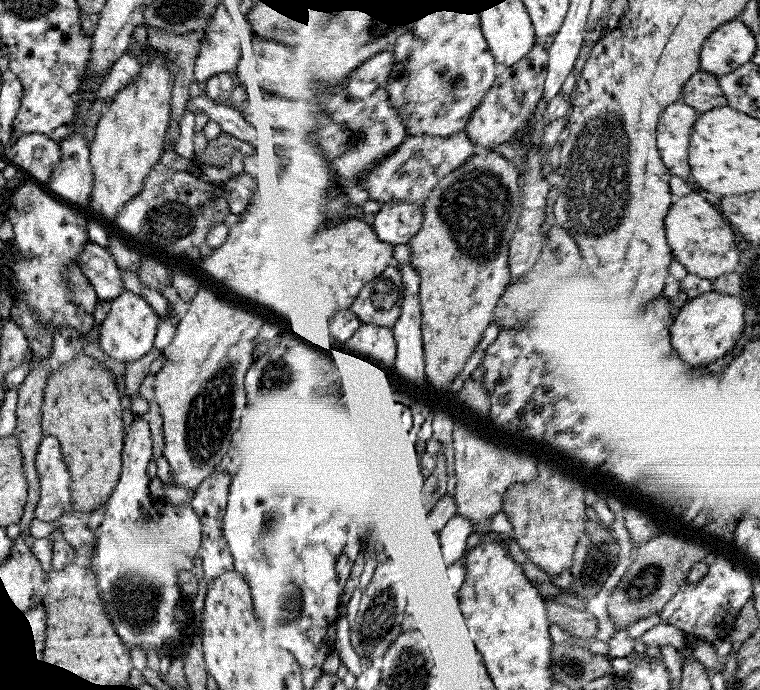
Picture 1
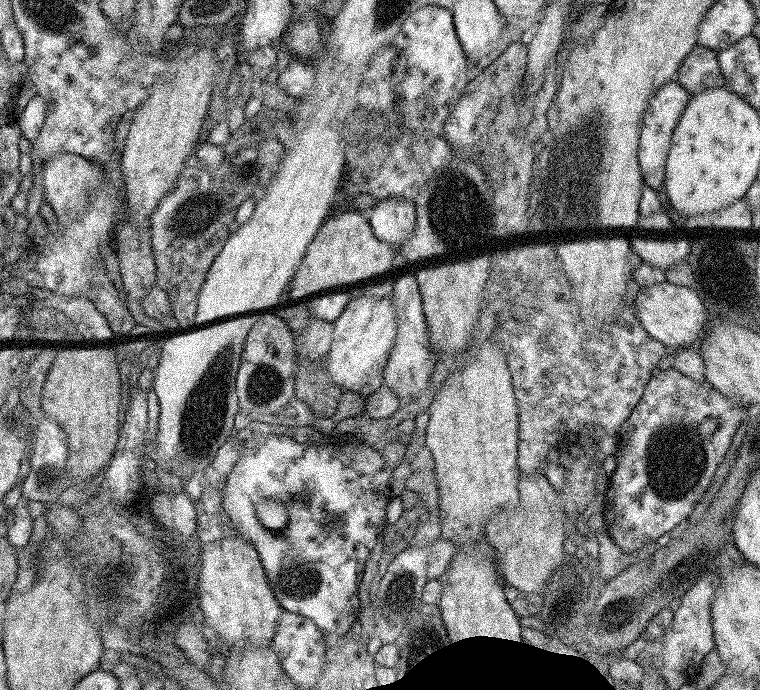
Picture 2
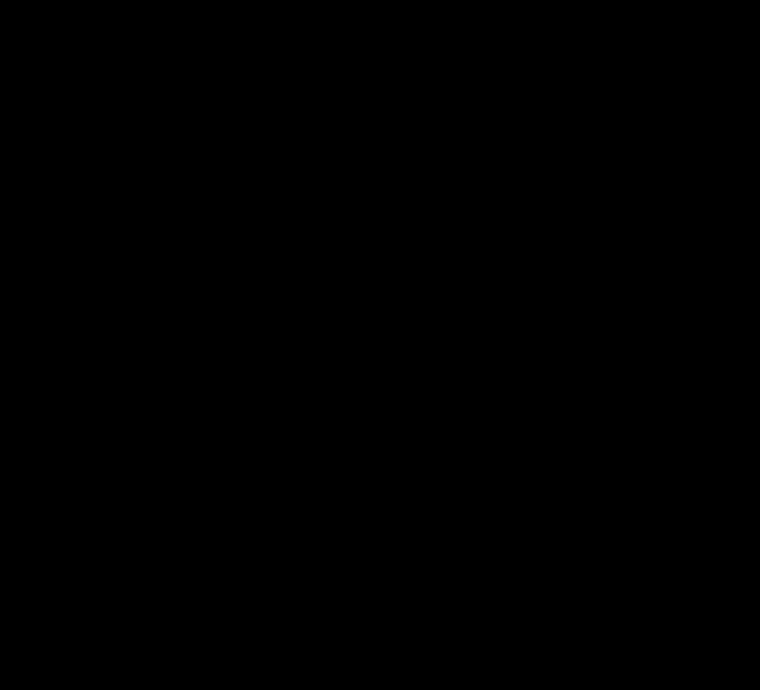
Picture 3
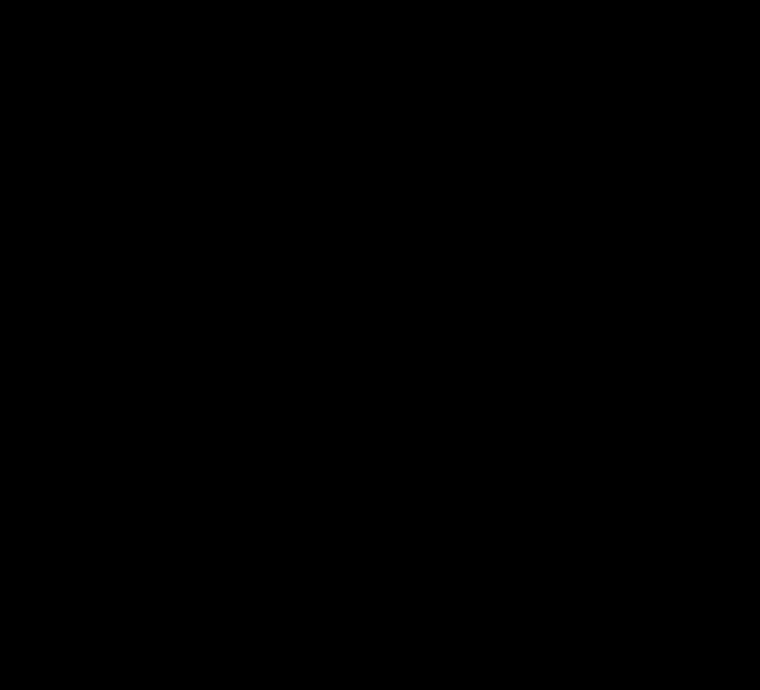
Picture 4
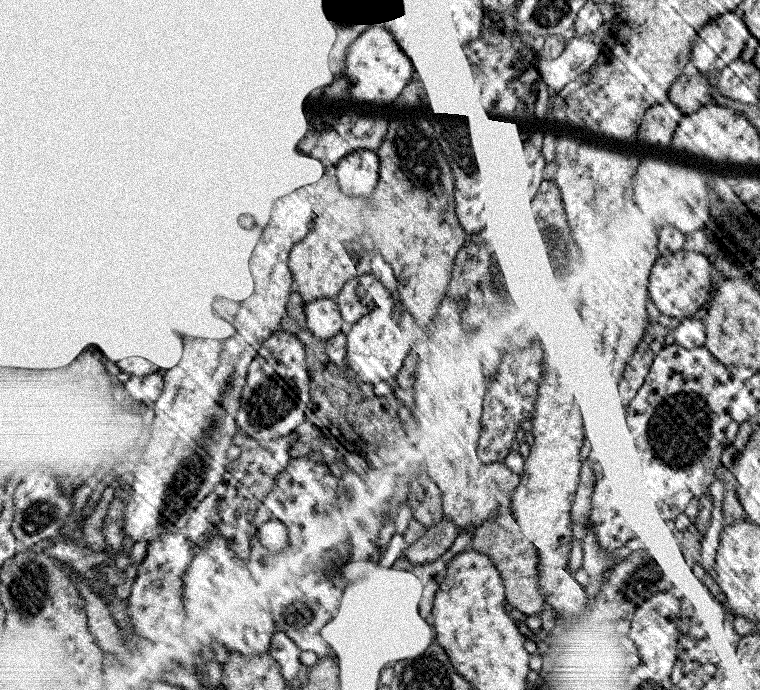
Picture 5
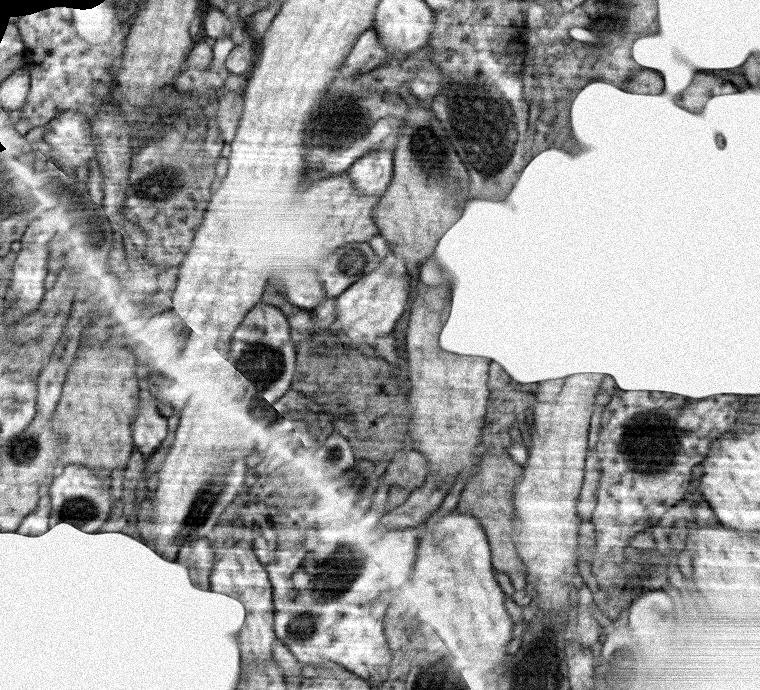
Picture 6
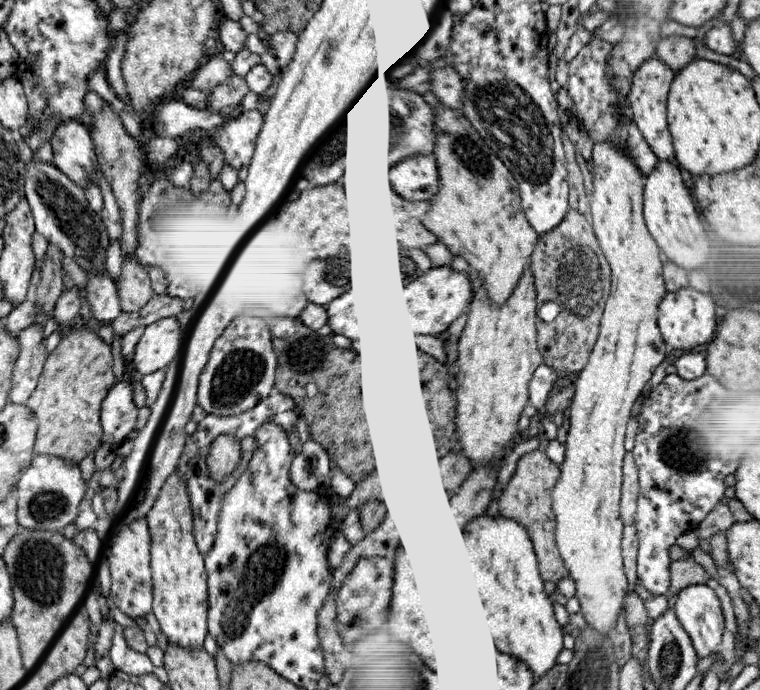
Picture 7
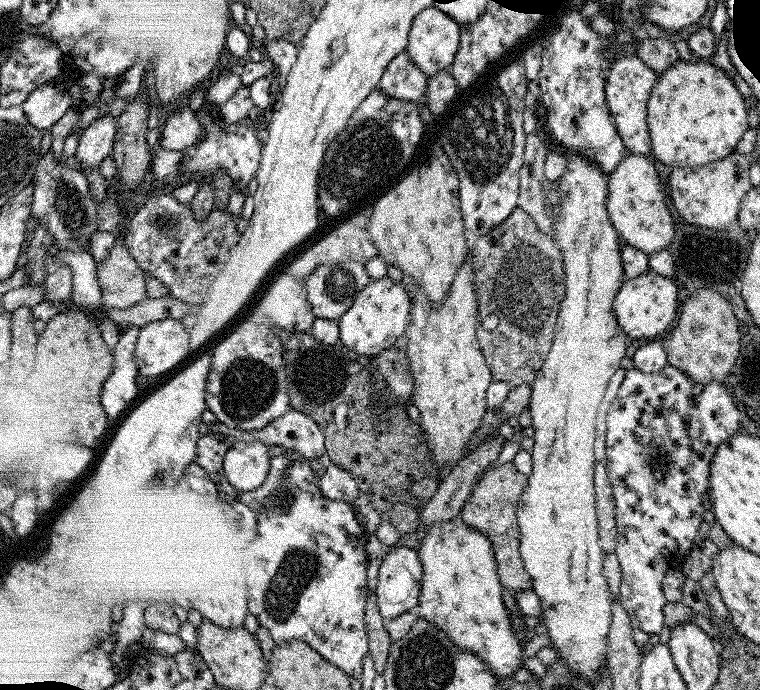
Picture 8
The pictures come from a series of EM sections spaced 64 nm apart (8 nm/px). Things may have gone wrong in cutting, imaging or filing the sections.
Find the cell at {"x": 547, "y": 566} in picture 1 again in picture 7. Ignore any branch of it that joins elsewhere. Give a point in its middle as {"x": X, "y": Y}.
{"x": 527, "y": 499}

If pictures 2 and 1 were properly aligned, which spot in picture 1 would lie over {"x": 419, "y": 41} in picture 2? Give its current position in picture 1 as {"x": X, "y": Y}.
{"x": 437, "y": 40}

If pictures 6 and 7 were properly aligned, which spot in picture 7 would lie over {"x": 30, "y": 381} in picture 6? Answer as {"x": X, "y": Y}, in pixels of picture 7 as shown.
{"x": 4, "y": 376}

